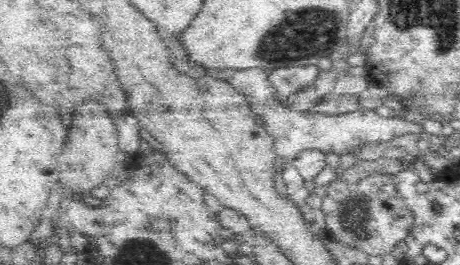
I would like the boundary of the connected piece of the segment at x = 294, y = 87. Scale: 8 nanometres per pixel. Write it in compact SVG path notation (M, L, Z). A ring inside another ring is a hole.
M317 64L279 68L269 73L269 79L276 86L276 93L279 93L280 97L286 101L292 93L309 87L319 72Z

